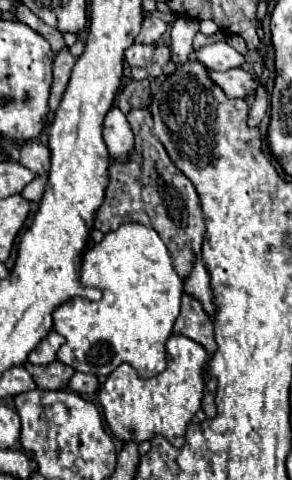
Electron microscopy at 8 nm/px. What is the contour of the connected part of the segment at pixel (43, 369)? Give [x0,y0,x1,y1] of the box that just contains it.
[25,361,75,391]

